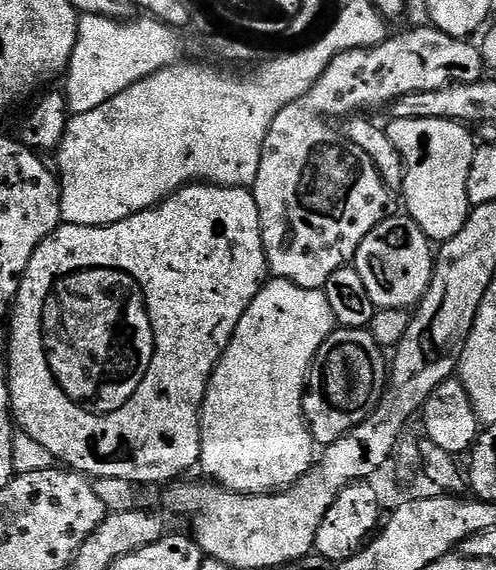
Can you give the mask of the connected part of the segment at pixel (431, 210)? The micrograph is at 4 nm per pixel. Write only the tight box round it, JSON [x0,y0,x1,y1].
[385,118,477,246]

